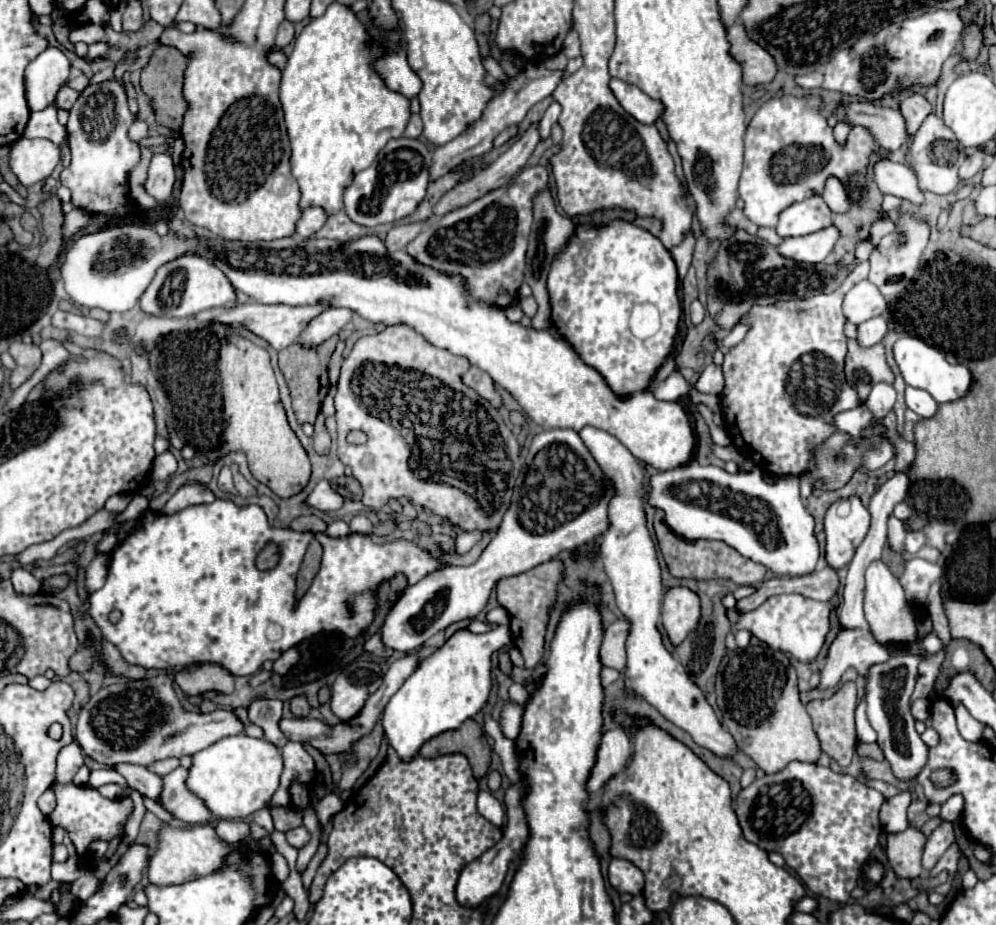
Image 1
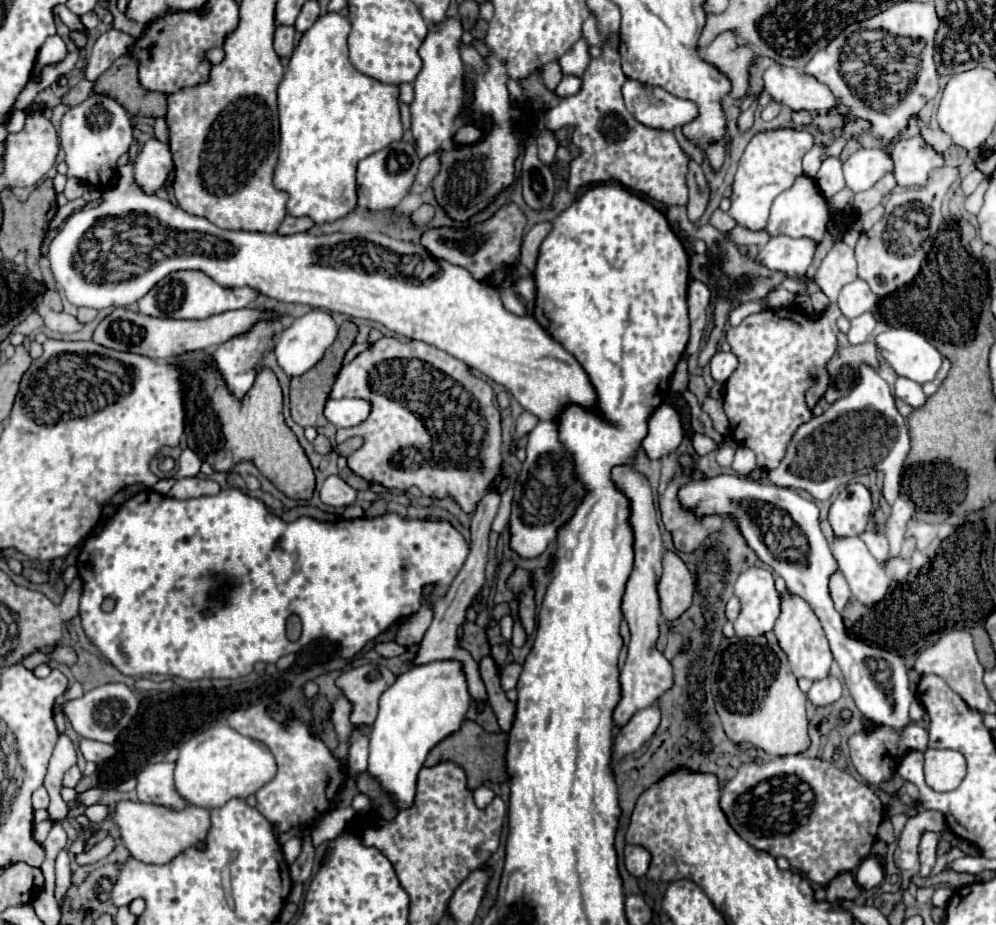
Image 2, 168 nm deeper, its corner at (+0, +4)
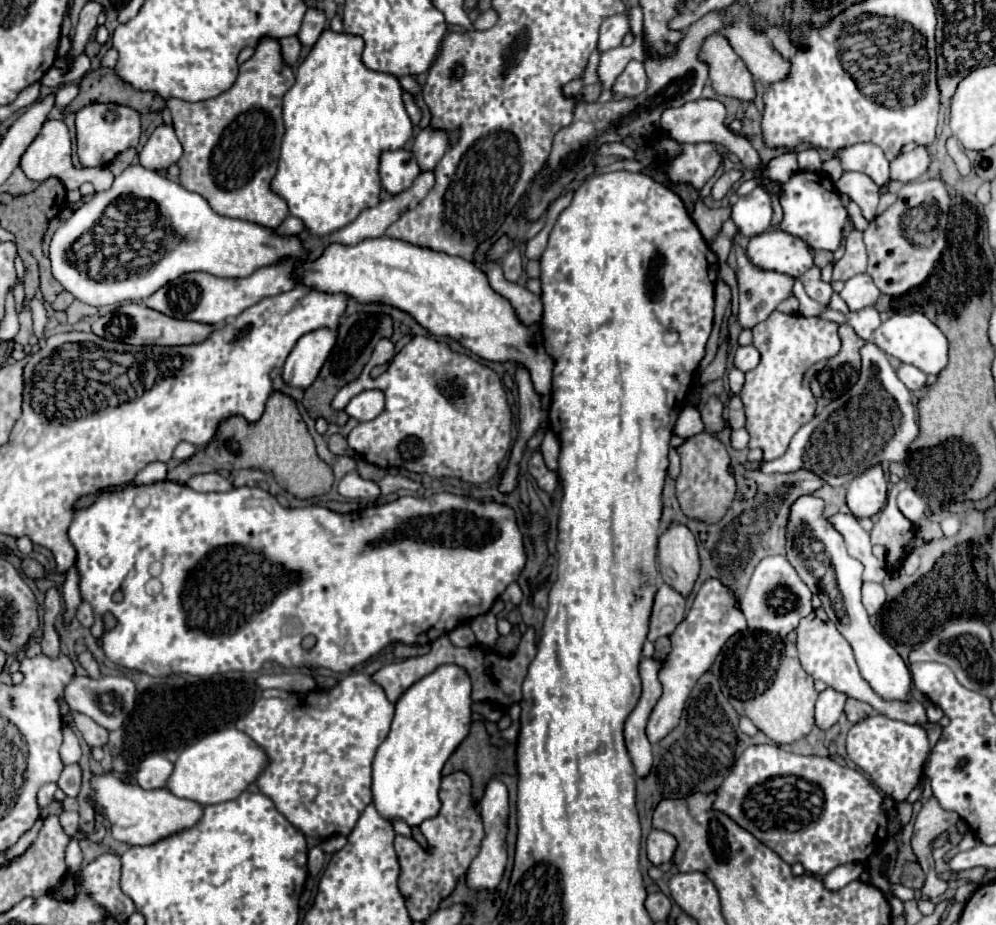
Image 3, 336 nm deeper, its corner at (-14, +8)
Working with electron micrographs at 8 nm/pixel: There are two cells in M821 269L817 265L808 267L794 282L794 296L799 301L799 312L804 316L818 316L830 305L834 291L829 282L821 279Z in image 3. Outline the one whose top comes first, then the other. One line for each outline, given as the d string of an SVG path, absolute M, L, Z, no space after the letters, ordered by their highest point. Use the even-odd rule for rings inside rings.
M817 265L808 267L808 270L804 271L804 274L800 275L798 279L803 283L807 295L812 300L816 300L819 305L827 308L830 305L832 294L836 291L831 288L832 286L829 282L821 279L821 269Z
M799 279L794 282L794 296L799 301L799 312L804 316L818 316L821 311L824 311L823 305L819 305L816 300L807 295L803 283Z

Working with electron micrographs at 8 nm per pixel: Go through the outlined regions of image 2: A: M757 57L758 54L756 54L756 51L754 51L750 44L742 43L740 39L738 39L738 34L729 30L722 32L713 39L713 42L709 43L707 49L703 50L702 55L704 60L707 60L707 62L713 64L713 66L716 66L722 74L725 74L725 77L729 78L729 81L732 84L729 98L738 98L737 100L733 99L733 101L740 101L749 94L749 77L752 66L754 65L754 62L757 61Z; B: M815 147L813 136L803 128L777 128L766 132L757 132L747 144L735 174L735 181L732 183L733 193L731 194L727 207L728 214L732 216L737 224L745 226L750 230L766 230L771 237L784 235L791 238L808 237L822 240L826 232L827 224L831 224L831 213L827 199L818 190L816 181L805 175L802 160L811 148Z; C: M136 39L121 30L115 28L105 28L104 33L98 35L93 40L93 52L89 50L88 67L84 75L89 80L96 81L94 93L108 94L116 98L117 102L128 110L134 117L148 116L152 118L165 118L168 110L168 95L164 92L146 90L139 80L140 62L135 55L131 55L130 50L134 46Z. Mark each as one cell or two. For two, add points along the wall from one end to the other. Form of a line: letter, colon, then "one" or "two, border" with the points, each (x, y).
A: one
B: two, border (804, 175), (801, 175), (771, 203), (765, 228)
C: two, border (129, 53), (121, 55), (96, 80)

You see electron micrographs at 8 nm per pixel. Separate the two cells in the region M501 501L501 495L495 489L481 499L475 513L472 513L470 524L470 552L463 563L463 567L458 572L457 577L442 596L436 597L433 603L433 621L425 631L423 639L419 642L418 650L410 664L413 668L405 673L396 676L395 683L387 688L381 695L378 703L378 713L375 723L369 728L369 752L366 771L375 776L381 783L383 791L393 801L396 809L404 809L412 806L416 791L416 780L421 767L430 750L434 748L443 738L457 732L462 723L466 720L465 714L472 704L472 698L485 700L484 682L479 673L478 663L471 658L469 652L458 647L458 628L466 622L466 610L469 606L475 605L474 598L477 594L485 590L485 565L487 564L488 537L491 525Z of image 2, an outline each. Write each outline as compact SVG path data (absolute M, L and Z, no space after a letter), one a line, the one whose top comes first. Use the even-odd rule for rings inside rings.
M495 489L489 491L488 494L481 499L477 506L475 513L472 513L472 521L470 524L470 552L467 559L463 563L463 567L458 572L457 577L445 591L442 596L436 597L433 603L433 621L430 622L429 628L425 631L423 639L419 642L418 650L415 651L415 657L411 660L410 664L419 666L422 664L429 664L438 660L456 659L464 664L465 674L467 675L468 690L472 698L477 700L485 700L484 682L482 682L479 673L478 663L471 658L469 652L458 647L458 628L466 622L466 610L469 606L475 605L474 598L477 594L485 590L485 565L487 564L487 551L488 551L488 537L490 535L491 525L501 501L501 495Z
M456 659L438 660L429 664L413 666L396 676L395 683L381 695L375 723L369 728L369 752L366 771L381 783L383 791L393 801L396 809L412 806L416 791L416 780L430 750L443 738L457 732L466 720L465 714L472 704L468 690L464 664Z

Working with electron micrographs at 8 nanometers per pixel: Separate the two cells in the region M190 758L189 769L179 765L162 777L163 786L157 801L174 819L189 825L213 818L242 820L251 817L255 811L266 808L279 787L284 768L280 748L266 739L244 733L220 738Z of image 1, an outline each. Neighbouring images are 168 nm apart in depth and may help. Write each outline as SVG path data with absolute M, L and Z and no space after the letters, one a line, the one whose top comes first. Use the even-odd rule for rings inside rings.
M244 733L220 738L190 758L191 767L185 785L201 798L214 819L242 820L266 808L279 787L284 768L280 748L266 739L253 738Z
M179 765L169 774L165 774L162 777L163 786L157 802L174 819L187 822L189 825L210 821L213 817L205 803L185 785L187 773L188 769Z

